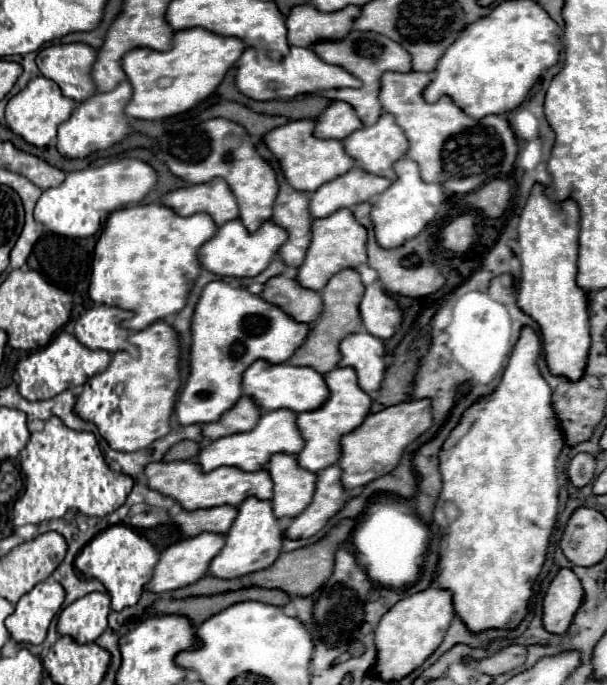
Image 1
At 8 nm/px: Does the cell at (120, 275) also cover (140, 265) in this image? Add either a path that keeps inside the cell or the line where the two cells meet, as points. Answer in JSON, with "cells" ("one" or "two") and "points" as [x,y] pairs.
{"cells":"one","points":[[128,266]]}

